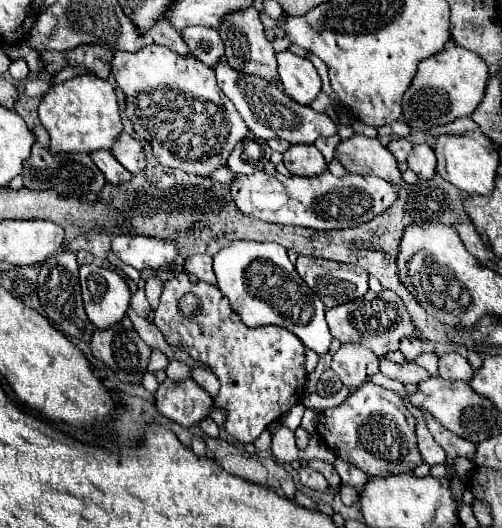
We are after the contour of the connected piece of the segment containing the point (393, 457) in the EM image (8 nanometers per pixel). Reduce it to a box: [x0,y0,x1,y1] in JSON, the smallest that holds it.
[318,382,422,476]

